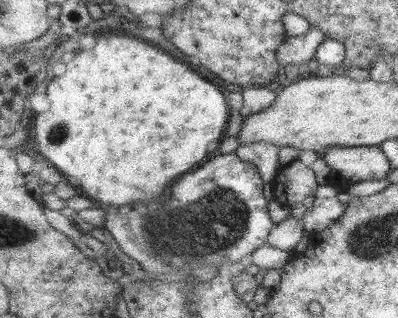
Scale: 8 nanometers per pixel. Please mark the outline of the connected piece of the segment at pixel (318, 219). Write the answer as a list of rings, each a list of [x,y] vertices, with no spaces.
[[[315,199],[312,211],[305,213],[303,223],[305,230],[312,235],[319,231],[325,231],[335,225],[347,212],[347,203],[341,203],[339,199]]]

